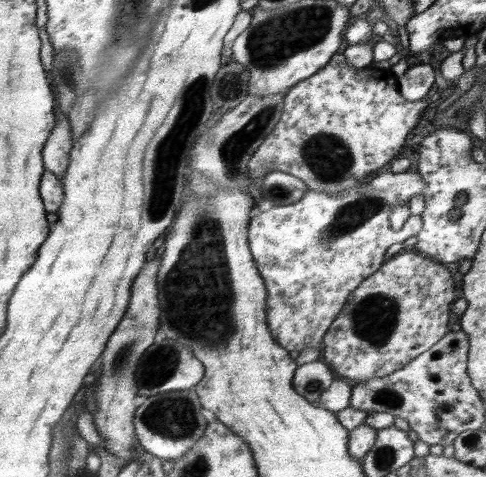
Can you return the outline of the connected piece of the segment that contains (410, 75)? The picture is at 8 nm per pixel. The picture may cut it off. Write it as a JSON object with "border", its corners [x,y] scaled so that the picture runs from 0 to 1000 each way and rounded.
{"border":[[[885,132],[854,134],[819,164],[823,197],[844,214],[868,210],[887,193],[895,176],[893,164],[897,164],[897,147]]]}

